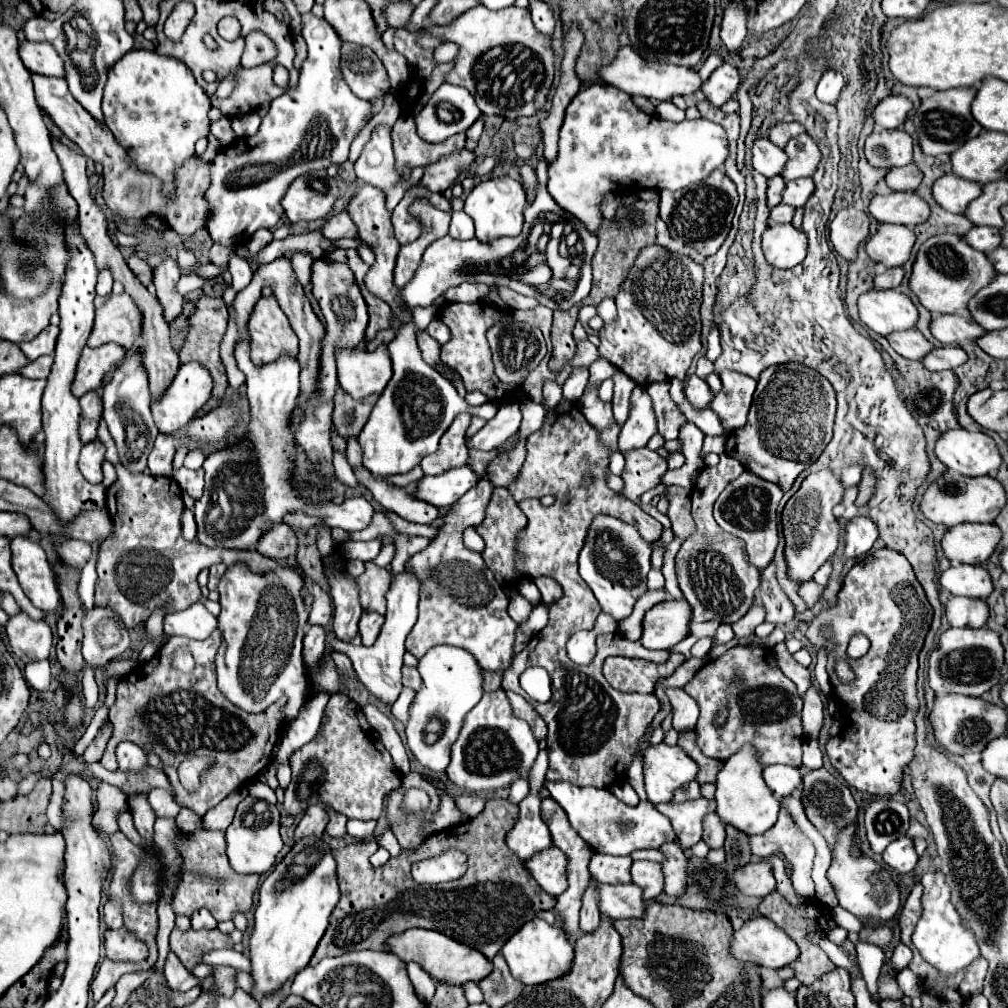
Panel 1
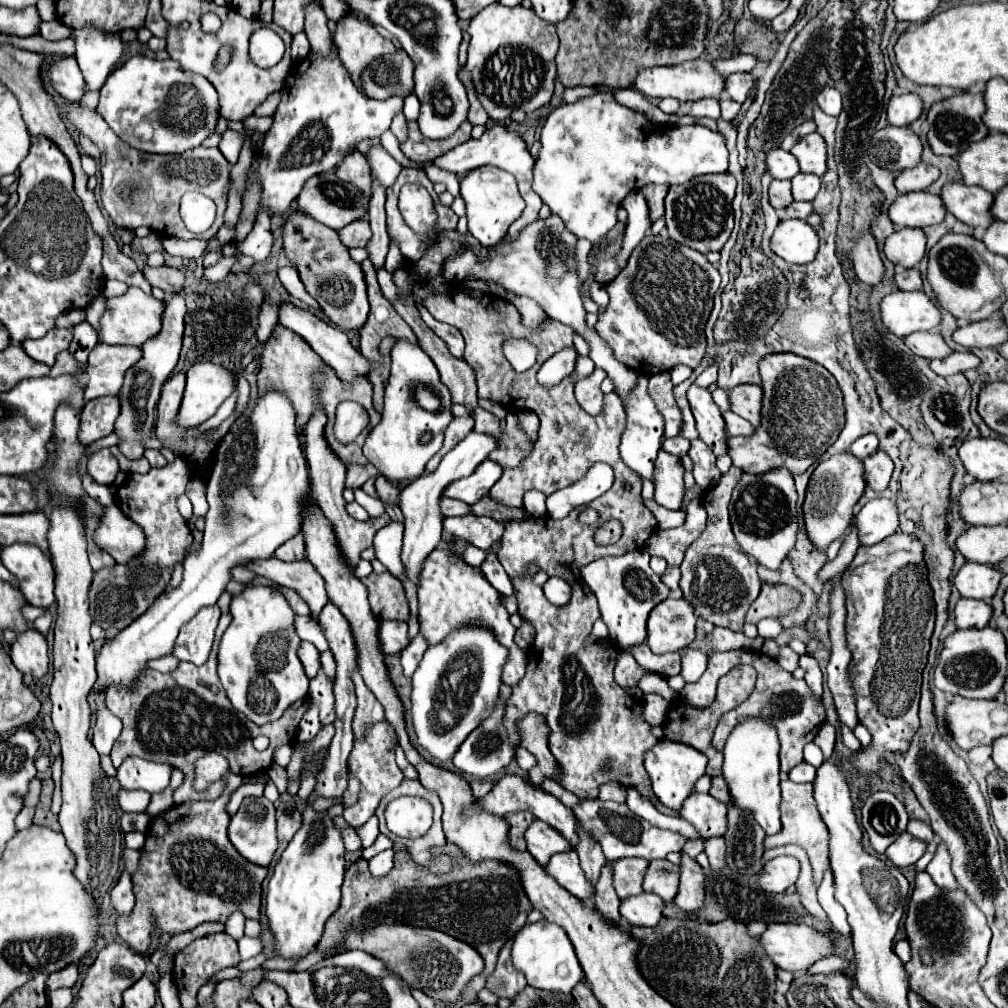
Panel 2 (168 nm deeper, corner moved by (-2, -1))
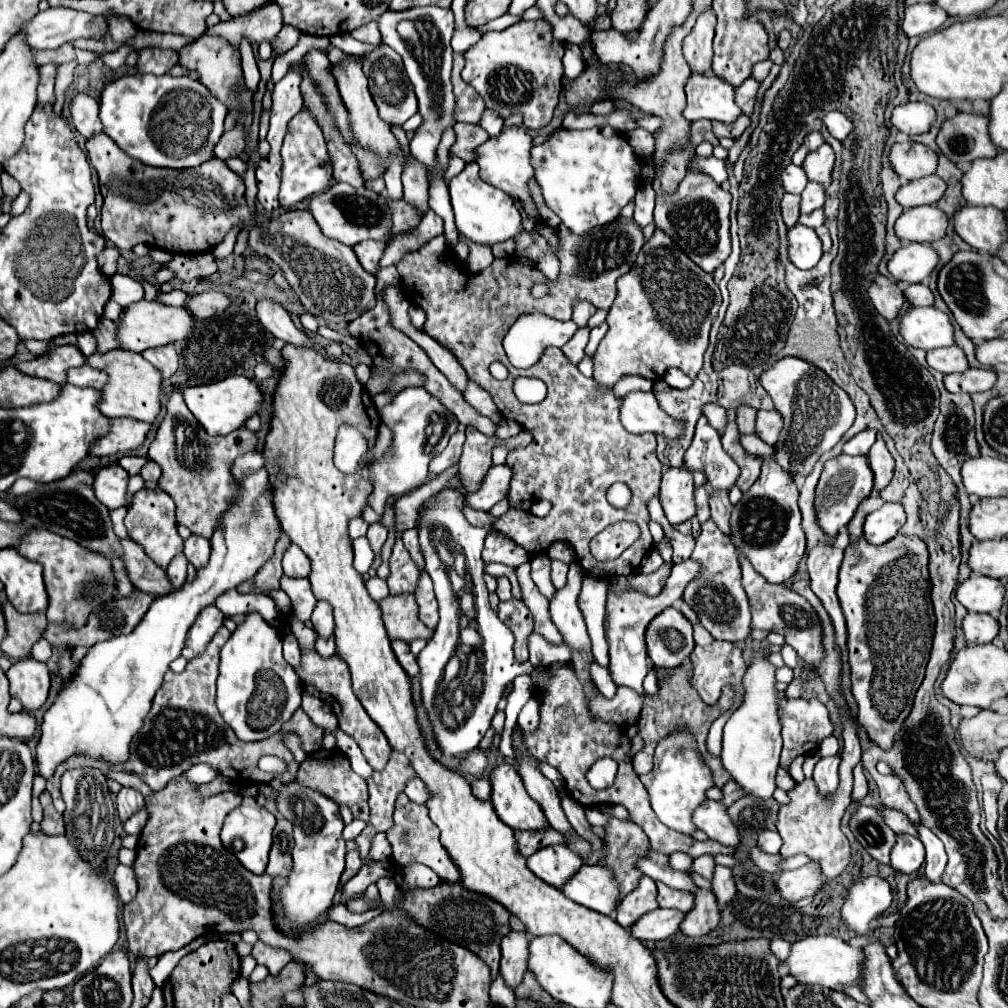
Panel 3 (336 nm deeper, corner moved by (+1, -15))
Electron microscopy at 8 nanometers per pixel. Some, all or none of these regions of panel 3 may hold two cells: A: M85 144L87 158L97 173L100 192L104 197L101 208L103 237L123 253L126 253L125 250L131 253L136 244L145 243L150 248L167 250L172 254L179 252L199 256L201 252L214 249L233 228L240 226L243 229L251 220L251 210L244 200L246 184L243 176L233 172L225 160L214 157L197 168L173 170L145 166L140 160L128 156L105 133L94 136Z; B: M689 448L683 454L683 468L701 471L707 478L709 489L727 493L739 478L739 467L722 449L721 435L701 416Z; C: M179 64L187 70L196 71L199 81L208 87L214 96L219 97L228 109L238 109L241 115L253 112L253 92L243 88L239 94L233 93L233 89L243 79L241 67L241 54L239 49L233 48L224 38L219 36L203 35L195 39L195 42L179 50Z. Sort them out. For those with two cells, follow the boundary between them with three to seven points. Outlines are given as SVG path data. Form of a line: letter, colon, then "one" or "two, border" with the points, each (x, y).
A: one
B: one
C: one

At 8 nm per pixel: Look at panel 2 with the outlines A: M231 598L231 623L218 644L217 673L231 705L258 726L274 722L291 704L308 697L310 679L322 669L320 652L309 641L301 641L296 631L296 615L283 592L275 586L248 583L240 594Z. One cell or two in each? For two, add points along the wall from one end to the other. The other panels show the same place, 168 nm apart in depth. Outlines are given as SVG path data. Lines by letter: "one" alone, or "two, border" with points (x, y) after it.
A: two, border (302, 641), (298, 647), (297, 654), (304, 674), (309, 679)

